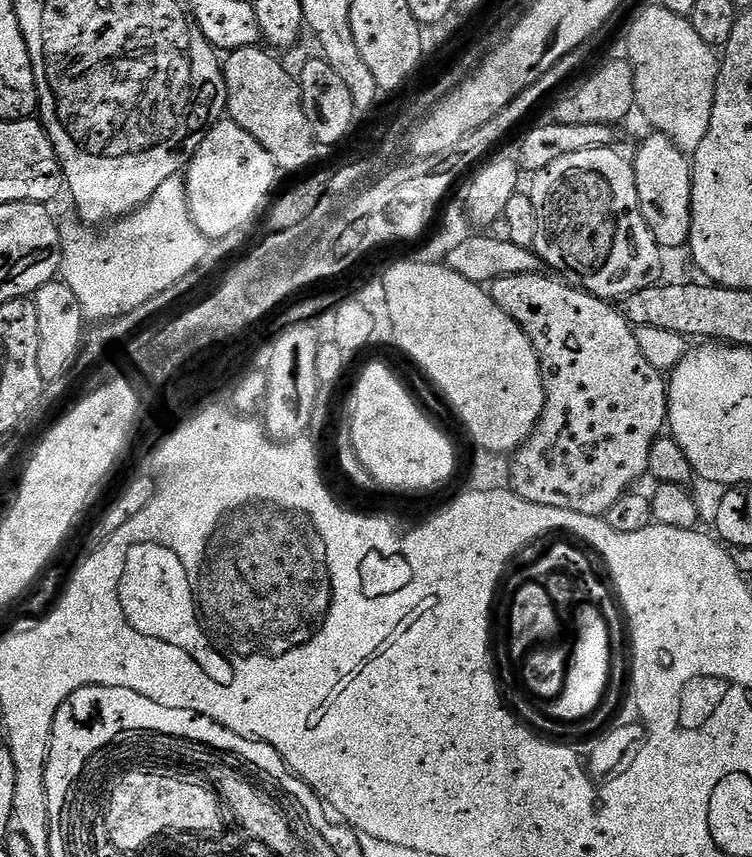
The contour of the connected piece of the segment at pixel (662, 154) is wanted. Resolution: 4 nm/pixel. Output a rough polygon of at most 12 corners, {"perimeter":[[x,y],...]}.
{"perimeter":[[658,131],[632,160],[640,209],[661,249],[692,221],[689,157]]}

